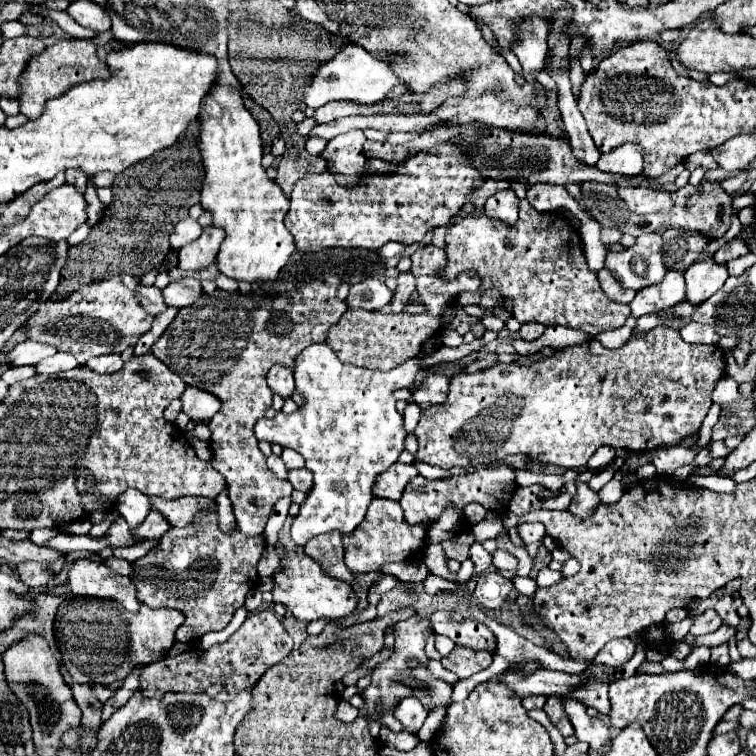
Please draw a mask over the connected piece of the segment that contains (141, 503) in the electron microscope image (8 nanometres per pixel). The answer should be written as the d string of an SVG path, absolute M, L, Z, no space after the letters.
M128 489L124 491L118 501L116 501L116 511L126 519L126 523L130 527L136 527L144 521L144 517L148 515L150 511L150 505L148 505L148 497L136 489Z

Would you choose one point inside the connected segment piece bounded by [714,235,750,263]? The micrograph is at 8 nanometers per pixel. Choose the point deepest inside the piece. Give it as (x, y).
(737, 247)

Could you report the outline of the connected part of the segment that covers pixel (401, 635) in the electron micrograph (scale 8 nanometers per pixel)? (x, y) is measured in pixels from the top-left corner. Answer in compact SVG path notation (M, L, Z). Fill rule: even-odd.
M412 615L410 619L404 619L396 625L396 645L394 645L394 653L388 661L380 663L372 675L372 683L362 691L362 697L366 701L366 711L380 721L382 727L388 727L392 731L404 731L398 723L398 719L392 717L392 707L396 703L400 703L400 699L404 697L418 697L428 709L434 709L438 705L448 703L450 695L452 695L452 685L436 679L434 675L430 675L426 671L426 661L428 657L424 655L424 645L426 645L426 637L430 631L430 619L422 617L422 615Z

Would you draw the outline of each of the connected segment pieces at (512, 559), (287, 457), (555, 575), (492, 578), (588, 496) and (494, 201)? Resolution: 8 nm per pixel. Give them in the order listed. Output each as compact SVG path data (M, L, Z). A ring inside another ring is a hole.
M497 549L492 556L492 563L497 569L507 570L513 575L515 574L518 566L518 560L515 556L500 549Z
M284 449L282 451L282 459L284 459L288 469L300 469L300 467L304 467L304 459L296 451L292 451L292 449Z
M545 567L538 572L536 583L539 587L548 587L560 582L564 578L565 577L562 576L559 571L554 571L549 567Z
M486 573L478 577L476 583L476 601L486 609L500 609L506 595L512 591L512 581L502 577L500 573Z
M576 481L576 487L578 487L578 491L576 491L576 495L574 495L574 501L572 501L572 505L570 505L570 513L574 513L574 515L578 515L578 517L586 517L588 515L588 511L590 509L594 509L598 503L600 503L600 497L598 497L598 493L594 493L586 483L582 483L582 481Z
M504 189L486 201L484 213L492 219L512 225L518 221L518 203L520 203L520 199L516 197L516 193L512 189Z

